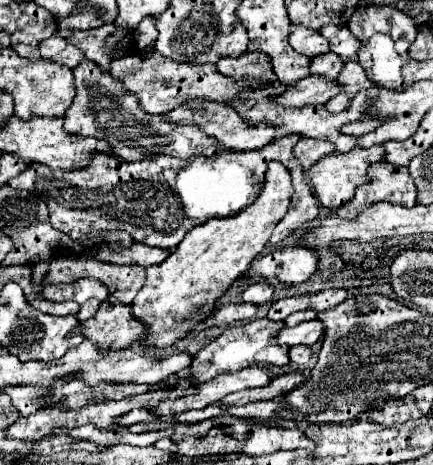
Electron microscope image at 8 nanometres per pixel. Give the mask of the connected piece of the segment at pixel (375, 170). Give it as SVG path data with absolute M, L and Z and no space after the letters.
M378 161L368 167L368 183L356 189L356 195L348 205L338 209L340 217L356 217L360 209L370 203L390 201L404 207L416 205L416 187L406 167L398 167L390 161Z

